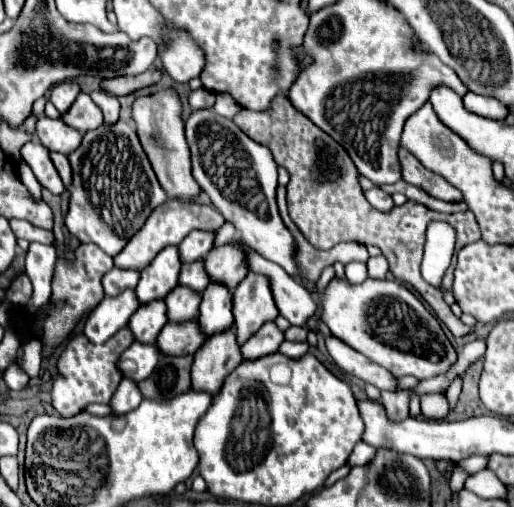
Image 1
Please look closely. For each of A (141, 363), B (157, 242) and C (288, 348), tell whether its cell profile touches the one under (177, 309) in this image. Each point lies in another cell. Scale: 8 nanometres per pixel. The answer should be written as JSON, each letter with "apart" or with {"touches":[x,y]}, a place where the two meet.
{"A":"apart","B":"apart","C":"apart"}

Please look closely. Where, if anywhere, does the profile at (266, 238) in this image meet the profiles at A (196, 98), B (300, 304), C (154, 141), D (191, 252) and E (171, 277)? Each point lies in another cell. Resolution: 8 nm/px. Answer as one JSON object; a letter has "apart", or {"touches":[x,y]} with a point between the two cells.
{"A":{"touches":[202,108]},"B":{"touches":[272,263]},"C":{"touches":[190,158]},"D":"apart","E":"apart"}

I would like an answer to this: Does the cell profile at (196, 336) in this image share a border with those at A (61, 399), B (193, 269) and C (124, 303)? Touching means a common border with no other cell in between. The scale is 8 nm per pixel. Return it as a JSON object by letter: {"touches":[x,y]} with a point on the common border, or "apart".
{"A":"apart","B":"apart","C":"apart"}

